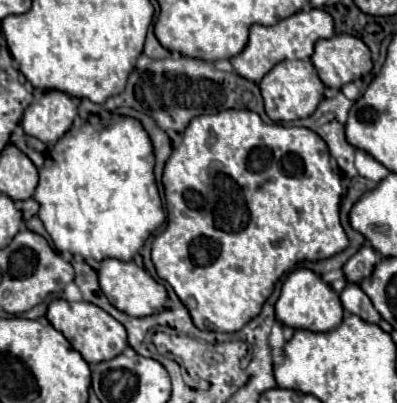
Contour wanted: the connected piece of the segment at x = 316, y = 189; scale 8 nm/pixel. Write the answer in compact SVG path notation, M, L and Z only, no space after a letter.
M224 110L218 114L198 116L188 124L188 128L184 130L182 144L168 158L164 166L164 174L162 174L162 184L164 184L164 198L166 198L166 210L168 210L168 226L160 236L156 236L152 244L152 262L156 266L158 276L164 278L174 288L182 304L188 308L196 328L200 330L214 330L214 332L228 332L228 334L238 332L246 322L250 322L254 316L260 314L262 304L274 290L274 284L290 268L294 268L296 264L304 260L310 260L310 262L326 260L348 246L348 238L340 226L340 216L338 216L340 198L342 198L340 174L334 172L330 164L330 152L326 142L310 128L266 124L256 112L250 112L250 110Z

